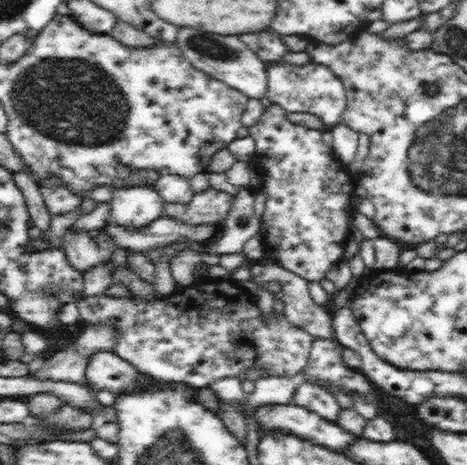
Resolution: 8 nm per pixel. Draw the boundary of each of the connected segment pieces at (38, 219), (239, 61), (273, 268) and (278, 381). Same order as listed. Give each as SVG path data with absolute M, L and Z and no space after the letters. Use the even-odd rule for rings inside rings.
M16 171L13 174L13 179L24 195L29 216L33 220L34 226L44 232L51 225L52 216L46 208L40 188L31 176L24 171Z
M180 28L175 44L183 50L183 56L196 69L216 77L230 88L243 92L249 98L260 99L268 95L267 65L240 40L239 36L220 36L196 28Z
M262 258L259 263L263 266L259 280L282 285L281 300L286 320L314 338L334 339L331 314L312 299L309 282L269 258Z
M302 374L291 377L260 377L255 380L255 388L247 396L246 412L252 414L256 404L284 403L291 404L291 398L298 385L304 380Z

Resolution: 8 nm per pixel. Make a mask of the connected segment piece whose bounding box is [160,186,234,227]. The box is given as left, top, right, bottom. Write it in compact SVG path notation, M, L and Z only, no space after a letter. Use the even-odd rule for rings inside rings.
M212 186L204 192L196 192L187 203L164 204L160 217L188 224L188 227L200 227L200 224L220 224L232 208L234 196Z

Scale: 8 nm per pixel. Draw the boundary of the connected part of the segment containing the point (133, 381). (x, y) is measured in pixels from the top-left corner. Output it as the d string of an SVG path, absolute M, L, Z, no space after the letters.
M96 352L88 364L88 380L92 383L92 392L106 389L116 396L120 392L136 391L136 388L152 387L152 379L137 372L127 360L111 352Z

